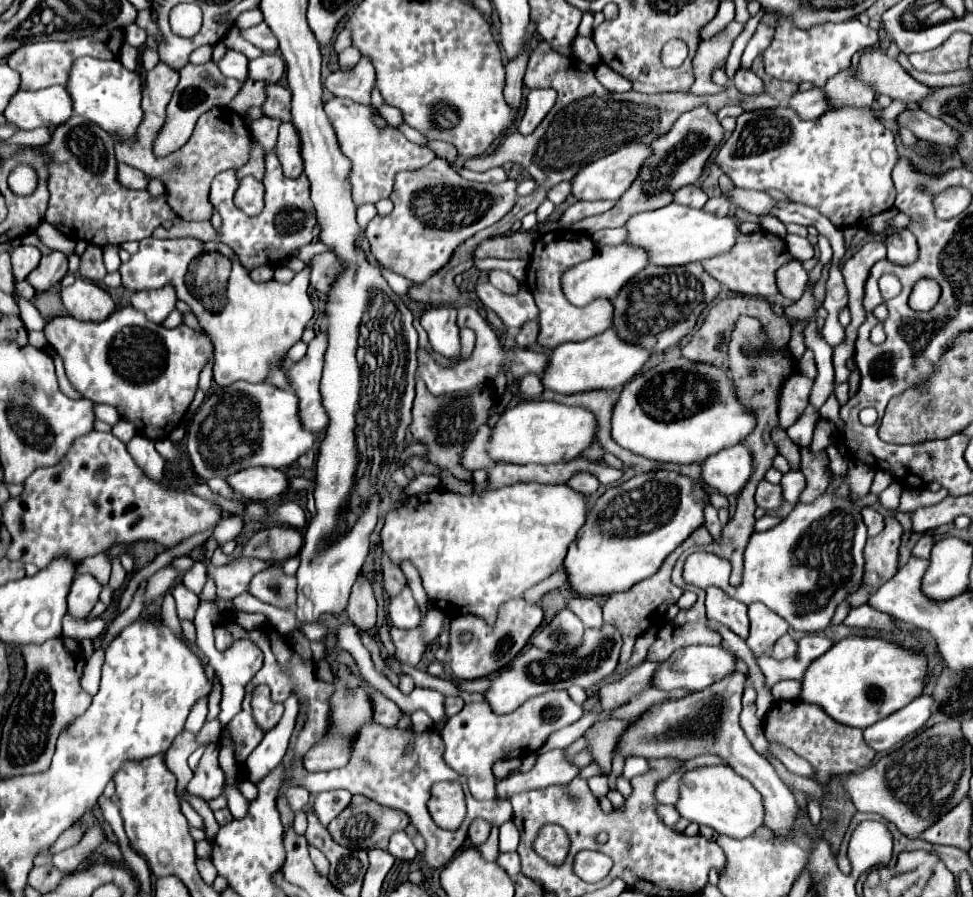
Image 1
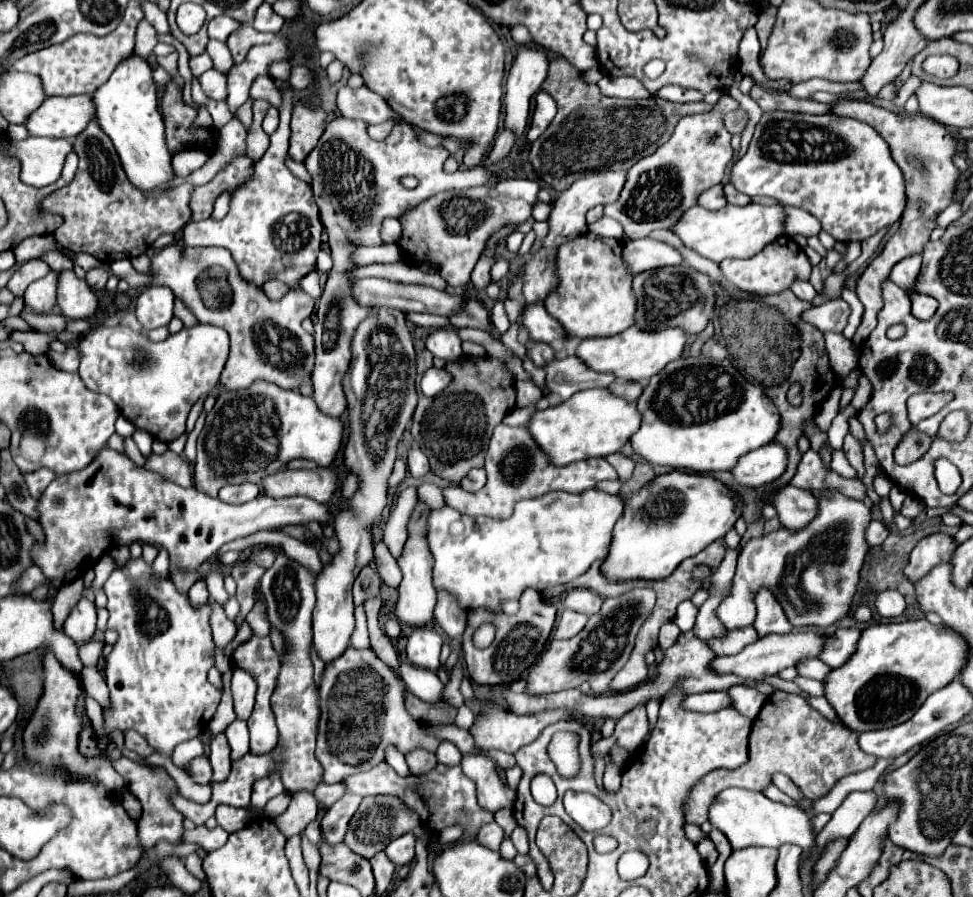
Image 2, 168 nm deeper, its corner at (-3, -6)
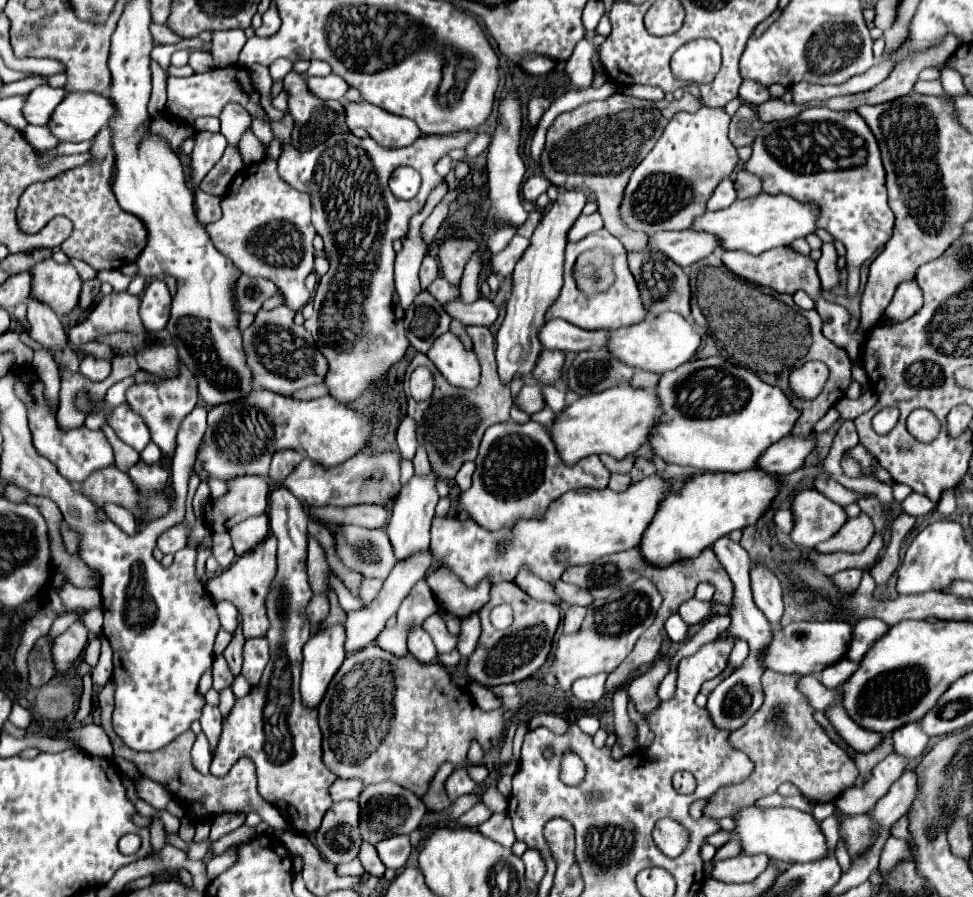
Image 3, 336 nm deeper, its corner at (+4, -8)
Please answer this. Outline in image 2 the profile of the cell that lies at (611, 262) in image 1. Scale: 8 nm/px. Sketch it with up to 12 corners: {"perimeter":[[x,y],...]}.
{"perimeter":[[661,241],[623,243],[631,275],[679,265],[681,255]]}

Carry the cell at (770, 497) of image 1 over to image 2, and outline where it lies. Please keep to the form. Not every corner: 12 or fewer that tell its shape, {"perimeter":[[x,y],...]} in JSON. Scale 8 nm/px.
{"perimeter":[[783,487],[773,507],[785,529],[803,529],[817,513],[811,491]]}

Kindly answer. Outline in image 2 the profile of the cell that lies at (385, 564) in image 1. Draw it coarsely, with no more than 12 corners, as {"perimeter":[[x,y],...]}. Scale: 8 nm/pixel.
{"perimeter":[[385,543],[375,545],[381,581],[399,587],[401,569]]}

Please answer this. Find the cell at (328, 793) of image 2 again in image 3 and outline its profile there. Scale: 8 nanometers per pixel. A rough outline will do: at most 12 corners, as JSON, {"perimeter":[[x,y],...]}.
{"perimeter":[[338,779],[330,787],[334,801],[358,799],[362,779]]}

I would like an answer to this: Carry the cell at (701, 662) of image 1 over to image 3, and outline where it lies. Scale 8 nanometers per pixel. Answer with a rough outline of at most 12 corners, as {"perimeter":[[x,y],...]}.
{"perimeter":[[800,621],[774,629],[764,667],[820,673],[844,657],[854,625]]}

